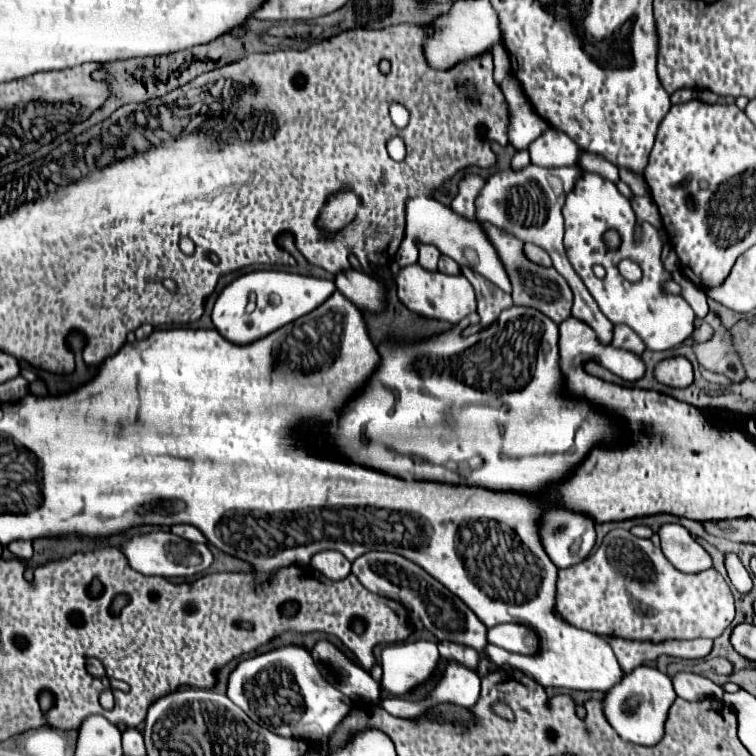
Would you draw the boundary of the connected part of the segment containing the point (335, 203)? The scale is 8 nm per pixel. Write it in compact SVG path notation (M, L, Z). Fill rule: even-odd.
M339 191L329 197L319 223L325 231L343 229L343 225L347 225L355 217L357 207L359 207L359 197L355 193Z

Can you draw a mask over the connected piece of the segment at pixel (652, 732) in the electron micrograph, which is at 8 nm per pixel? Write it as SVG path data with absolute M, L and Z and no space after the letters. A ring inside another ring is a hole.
M637 667L633 673L625 675L619 685L613 685L605 693L603 713L605 713L607 721L613 725L613 729L617 731L617 735L623 737L623 741L643 745L643 747L653 747L663 739L667 713L669 713L669 707L673 705L673 701L675 701L675 691L673 691L671 679L665 673L657 671L655 667ZM629 697L639 697L639 707L631 713L627 713Z

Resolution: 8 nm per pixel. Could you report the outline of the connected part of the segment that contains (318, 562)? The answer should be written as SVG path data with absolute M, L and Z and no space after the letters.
M319 551L311 557L311 567L329 579L345 579L351 573L351 561L347 561L339 551Z

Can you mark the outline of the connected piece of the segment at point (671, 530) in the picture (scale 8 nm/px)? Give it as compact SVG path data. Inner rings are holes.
M665 523L657 531L663 555L683 573L699 573L711 565L707 551L679 523Z

